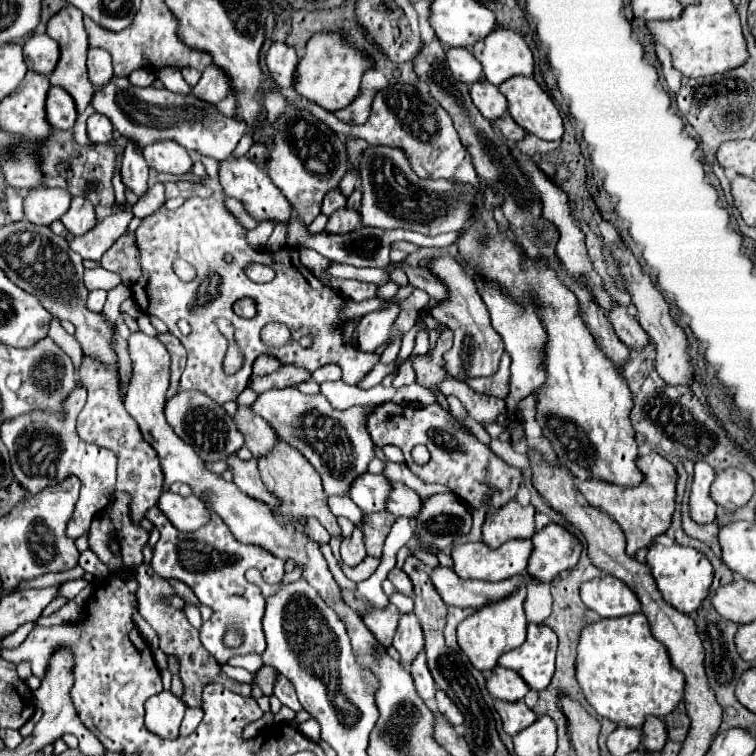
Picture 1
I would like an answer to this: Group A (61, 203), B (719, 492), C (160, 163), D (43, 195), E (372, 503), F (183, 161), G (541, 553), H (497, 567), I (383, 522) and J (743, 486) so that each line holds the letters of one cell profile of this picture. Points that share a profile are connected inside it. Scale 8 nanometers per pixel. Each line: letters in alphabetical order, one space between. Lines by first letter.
A D
B J
C F
E
G
H
I

